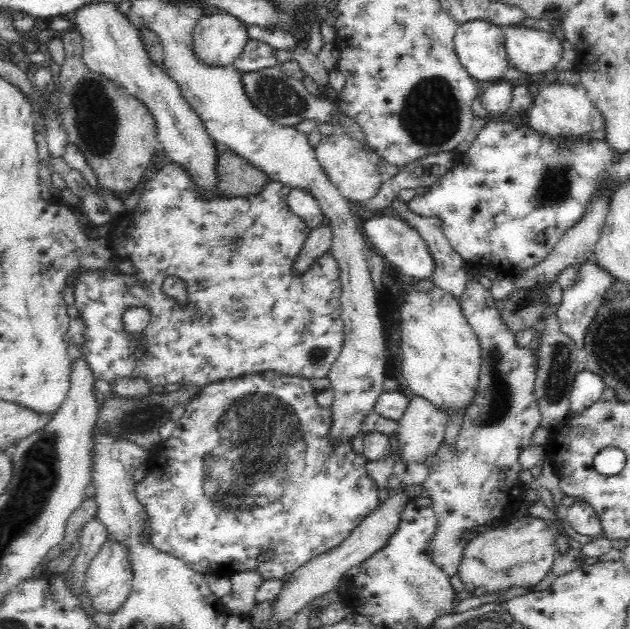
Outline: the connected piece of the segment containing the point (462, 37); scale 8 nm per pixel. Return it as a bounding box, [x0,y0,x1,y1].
[454,20,510,82]

